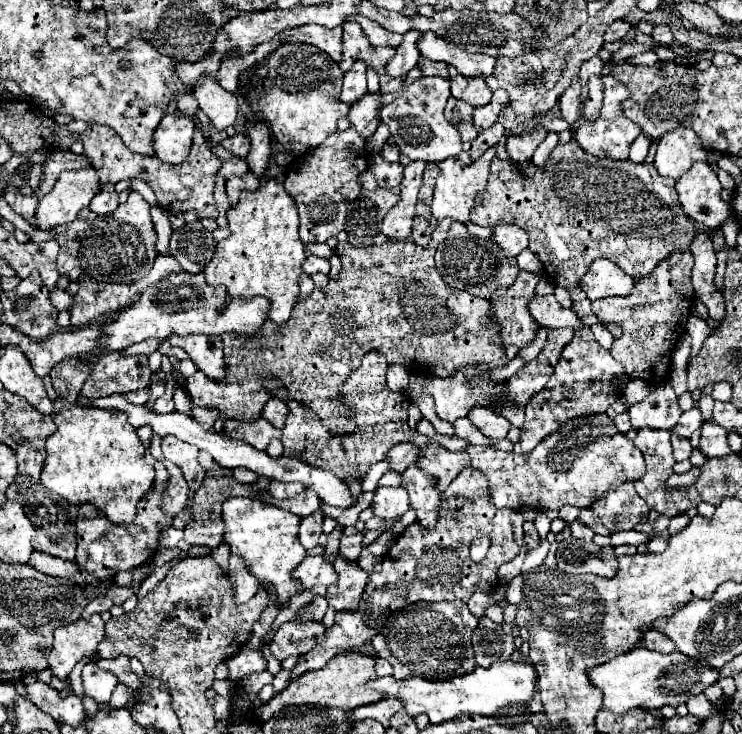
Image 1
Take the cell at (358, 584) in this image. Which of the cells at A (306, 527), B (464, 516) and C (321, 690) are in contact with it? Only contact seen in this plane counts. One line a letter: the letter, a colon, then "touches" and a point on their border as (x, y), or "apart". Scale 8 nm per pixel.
A: apart
B: touches (363, 590)
C: apart

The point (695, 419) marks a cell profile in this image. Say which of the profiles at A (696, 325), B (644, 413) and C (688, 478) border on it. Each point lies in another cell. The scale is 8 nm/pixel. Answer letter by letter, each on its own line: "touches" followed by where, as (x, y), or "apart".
A: apart
B: touches (677, 421)
C: apart

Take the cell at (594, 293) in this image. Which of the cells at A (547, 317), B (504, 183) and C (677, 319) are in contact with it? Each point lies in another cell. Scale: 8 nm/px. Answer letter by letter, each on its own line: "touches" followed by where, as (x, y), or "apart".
A: apart
B: touches (592, 263)
C: touches (616, 295)

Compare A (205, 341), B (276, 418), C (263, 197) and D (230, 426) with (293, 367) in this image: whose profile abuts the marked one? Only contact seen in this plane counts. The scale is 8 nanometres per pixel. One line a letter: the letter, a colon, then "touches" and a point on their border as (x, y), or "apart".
A: touches (223, 361)
B: touches (264, 405)
C: touches (284, 321)
D: touches (242, 420)

